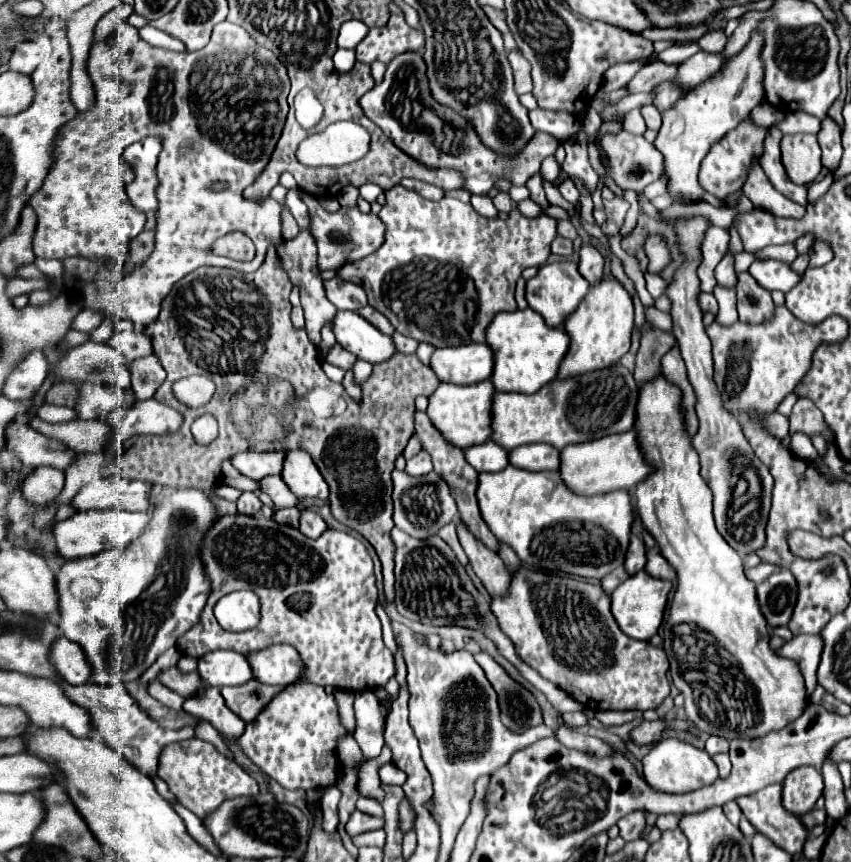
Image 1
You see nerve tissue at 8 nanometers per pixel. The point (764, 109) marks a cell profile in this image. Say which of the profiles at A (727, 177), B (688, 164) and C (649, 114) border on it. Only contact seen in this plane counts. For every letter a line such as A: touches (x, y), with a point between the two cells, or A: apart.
A: touches (756, 125)
B: touches (753, 108)
C: apart

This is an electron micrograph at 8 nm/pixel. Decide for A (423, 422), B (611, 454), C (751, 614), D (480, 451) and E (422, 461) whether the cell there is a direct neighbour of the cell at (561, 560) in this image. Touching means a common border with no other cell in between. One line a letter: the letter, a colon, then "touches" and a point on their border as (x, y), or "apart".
A: touches (481, 515)
B: touches (587, 495)
C: touches (633, 498)
D: touches (494, 471)
E: apart

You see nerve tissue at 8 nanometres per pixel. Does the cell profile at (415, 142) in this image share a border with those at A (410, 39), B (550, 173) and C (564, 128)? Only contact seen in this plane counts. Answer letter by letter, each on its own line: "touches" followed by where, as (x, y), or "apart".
A: touches (404, 52)
B: touches (542, 160)
C: touches (549, 134)

